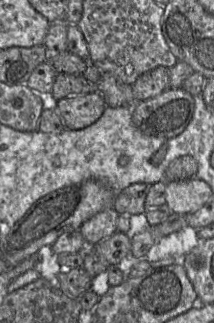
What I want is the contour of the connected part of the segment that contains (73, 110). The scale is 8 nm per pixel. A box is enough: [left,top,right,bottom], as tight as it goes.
[53,92,107,130]

